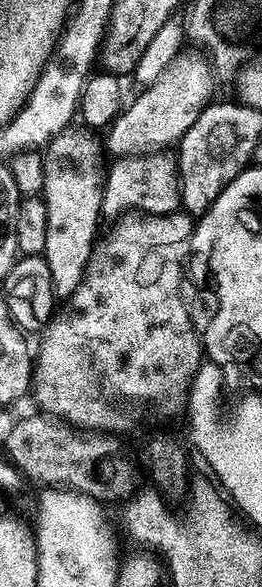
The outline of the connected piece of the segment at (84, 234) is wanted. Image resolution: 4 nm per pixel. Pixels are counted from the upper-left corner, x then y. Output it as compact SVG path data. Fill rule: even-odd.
M66 127L50 140L45 145L42 162L44 182L40 195L48 210L48 242L44 255L52 274L54 294L58 298L68 298L82 280L99 235L98 220L103 219L104 144L93 136L95 133L89 127L79 127Z

